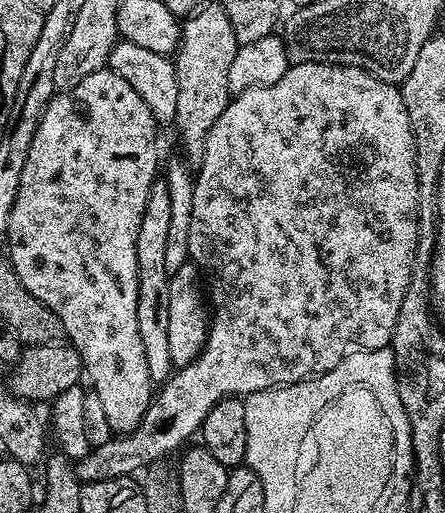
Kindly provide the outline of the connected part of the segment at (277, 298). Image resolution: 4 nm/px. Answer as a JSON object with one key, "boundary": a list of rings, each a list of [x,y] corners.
{"boundary":[[[295,62],[286,68],[284,77],[267,87],[250,87],[237,92],[230,104],[220,113],[216,125],[206,138],[204,161],[196,168],[192,193],[192,225],[188,229],[189,262],[204,276],[208,288],[208,330],[206,346],[191,363],[177,368],[165,383],[162,391],[151,398],[140,425],[129,435],[118,435],[104,445],[93,448],[83,459],[73,464],[74,472],[82,483],[137,476],[141,467],[154,463],[172,451],[177,452],[190,439],[199,434],[204,417],[212,413],[212,405],[221,399],[245,397],[273,387],[283,387],[311,379],[313,375],[336,369],[340,361],[351,351],[375,351],[390,346],[390,338],[404,301],[404,293],[414,272],[414,254],[418,244],[418,174],[414,134],[408,121],[408,109],[404,109],[402,92],[393,83],[380,81],[362,67],[348,67],[344,63]]]}

